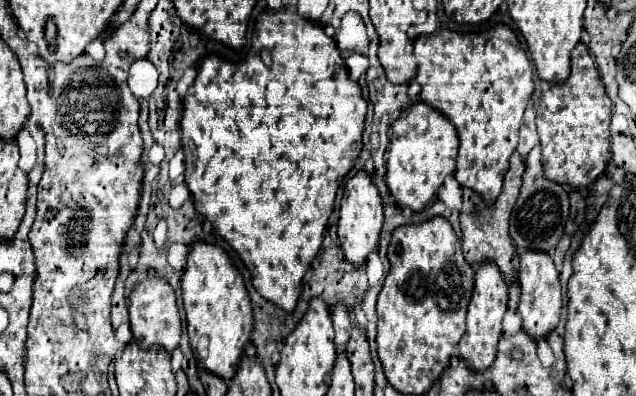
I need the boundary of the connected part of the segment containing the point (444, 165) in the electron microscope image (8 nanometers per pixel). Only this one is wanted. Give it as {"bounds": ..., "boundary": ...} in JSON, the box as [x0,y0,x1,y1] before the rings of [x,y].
{"bounds":[386,103,458,211],"boundary":[[[414,103],[394,123],[390,133],[388,161],[386,161],[386,187],[400,207],[422,211],[436,199],[436,191],[444,179],[454,173],[458,157],[456,127],[436,109],[426,103]]]}

